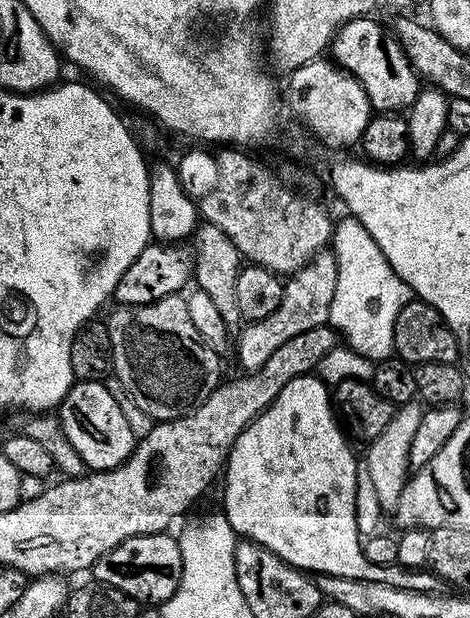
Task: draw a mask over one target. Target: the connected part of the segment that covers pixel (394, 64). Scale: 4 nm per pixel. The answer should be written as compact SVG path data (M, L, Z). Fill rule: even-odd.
M359 16L348 24L342 24L329 45L329 56L350 76L357 78L357 82L361 82L376 113L399 114L410 109L412 102L419 97L421 81L399 41L384 25L383 29L371 19L375 18Z

